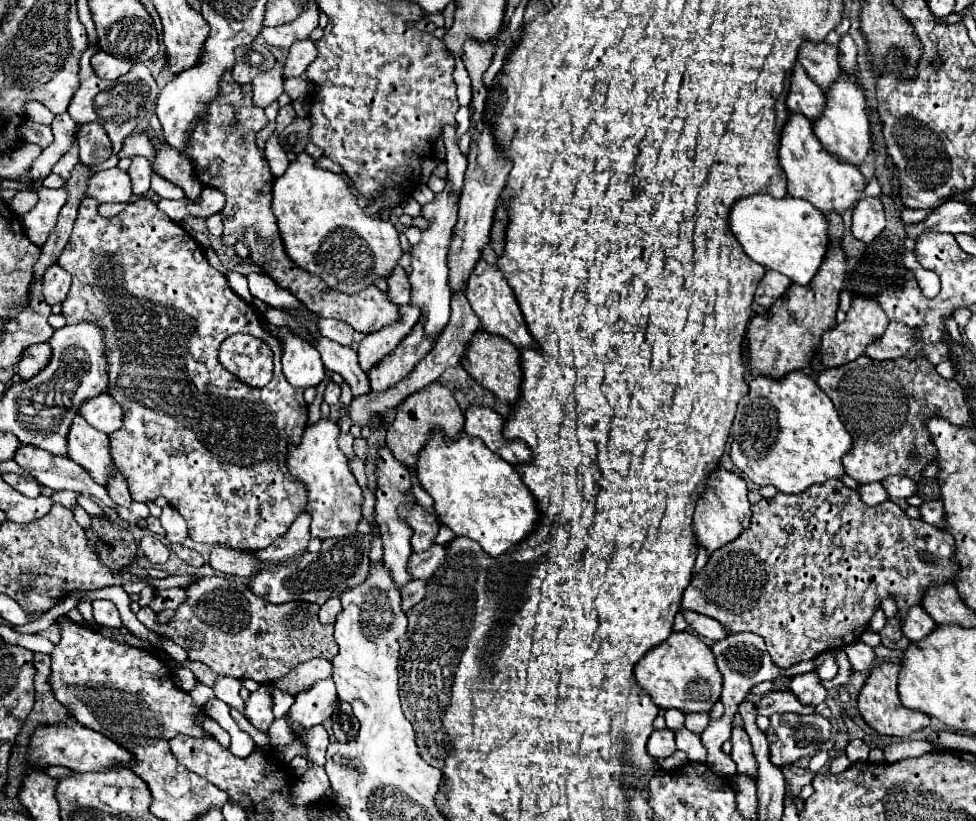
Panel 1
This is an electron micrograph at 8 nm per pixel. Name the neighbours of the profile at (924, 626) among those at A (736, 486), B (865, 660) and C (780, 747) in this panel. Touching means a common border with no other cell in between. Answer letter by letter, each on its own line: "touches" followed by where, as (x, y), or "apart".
A: apart
B: apart
C: apart

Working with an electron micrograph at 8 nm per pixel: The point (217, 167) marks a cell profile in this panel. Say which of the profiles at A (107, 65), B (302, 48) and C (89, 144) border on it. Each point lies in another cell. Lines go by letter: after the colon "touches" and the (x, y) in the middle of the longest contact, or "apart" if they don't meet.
A: apart
B: apart
C: apart

